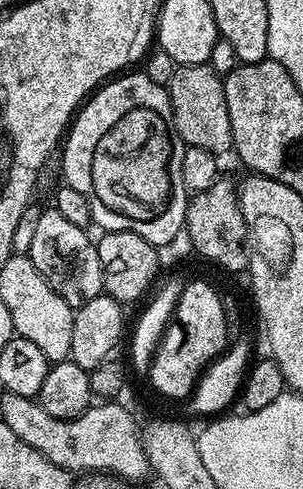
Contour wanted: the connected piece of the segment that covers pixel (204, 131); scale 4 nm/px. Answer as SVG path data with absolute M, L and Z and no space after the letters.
M208 64L175 67L168 93L173 108L175 135L181 141L183 139L186 146L205 148L219 156L233 149L231 121L221 75Z

